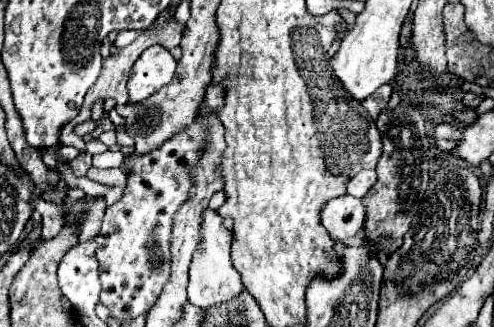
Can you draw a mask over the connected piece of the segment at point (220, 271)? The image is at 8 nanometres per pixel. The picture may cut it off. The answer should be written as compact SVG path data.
M207 209L203 213L203 227L201 227L201 245L193 257L191 271L189 271L189 301L203 307L211 309L219 303L227 303L235 297L239 297L245 291L245 285L241 283L239 273L231 265L231 245L233 245L233 235L227 235L223 231L223 219L215 211Z

